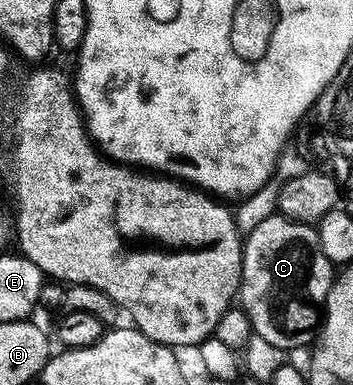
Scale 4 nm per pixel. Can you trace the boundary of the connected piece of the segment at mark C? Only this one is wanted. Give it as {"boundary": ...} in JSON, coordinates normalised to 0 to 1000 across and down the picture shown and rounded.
{"boundary":[[[782,551],[759,571],[725,582],[725,592],[714,592],[714,603],[694,610],[686,642],[686,735],[674,740],[669,774],[728,875],[759,883],[759,894],[782,894],[782,904],[830,914],[853,899],[875,901],[892,886],[918,823],[924,771],[949,719],[949,683],[935,681],[929,665],[918,665],[898,595],[861,577],[802,566]]]}

